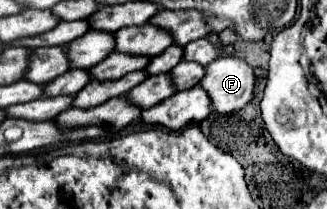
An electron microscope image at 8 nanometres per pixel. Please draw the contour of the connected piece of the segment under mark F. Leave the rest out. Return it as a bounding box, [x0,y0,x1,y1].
[200,57,254,113]

